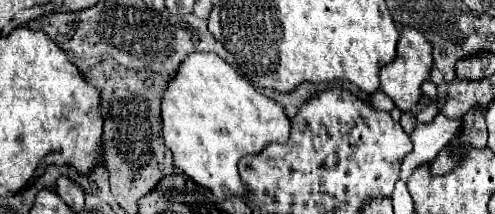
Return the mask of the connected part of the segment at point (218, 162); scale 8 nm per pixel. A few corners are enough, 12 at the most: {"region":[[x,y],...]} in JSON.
{"region":[[218,54],[162,94],[174,166],[220,198],[288,116]]}

